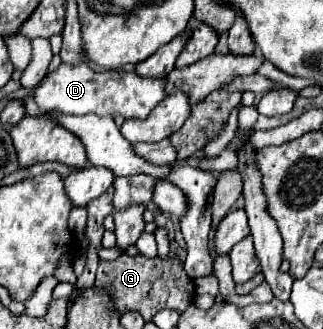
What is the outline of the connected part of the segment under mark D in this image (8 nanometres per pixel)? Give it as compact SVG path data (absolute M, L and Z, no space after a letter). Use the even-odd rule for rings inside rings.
M61 63L59 69L51 71L35 89L35 101L39 107L55 107L69 115L115 115L121 113L125 119L145 119L153 107L165 99L165 79L145 79L135 73L117 71L93 71L87 63L69 65Z

